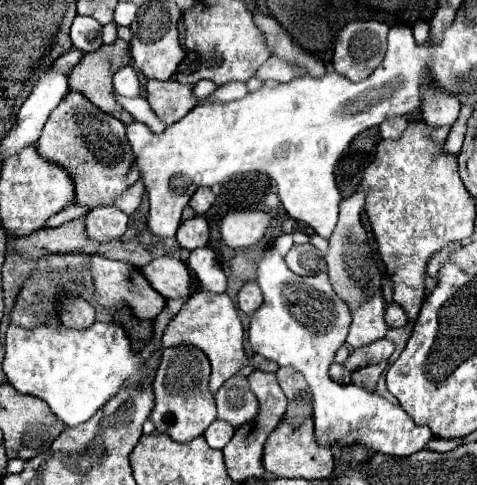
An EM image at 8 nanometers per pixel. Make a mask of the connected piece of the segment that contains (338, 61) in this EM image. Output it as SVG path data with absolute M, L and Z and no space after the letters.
M360 20L364 24L346 24L340 28L334 44L334 70L340 76L348 76L348 80L364 80L368 78L384 60L386 54L386 36L388 26L376 20Z

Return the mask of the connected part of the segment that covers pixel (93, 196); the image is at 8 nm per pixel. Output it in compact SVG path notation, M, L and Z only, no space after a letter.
M68 92L52 110L36 148L40 156L52 160L52 164L68 168L68 174L76 184L74 206L106 206L128 190L126 176L134 164L134 154L126 140L126 128L120 120L88 102L80 92Z

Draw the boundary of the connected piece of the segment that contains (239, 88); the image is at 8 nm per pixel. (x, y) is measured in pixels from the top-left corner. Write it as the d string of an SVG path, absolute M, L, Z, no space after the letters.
M232 82L232 84L224 84L224 86L216 88L216 92L212 92L212 94L208 96L208 100L212 100L212 102L232 102L232 100L244 98L246 94L248 94L246 84Z

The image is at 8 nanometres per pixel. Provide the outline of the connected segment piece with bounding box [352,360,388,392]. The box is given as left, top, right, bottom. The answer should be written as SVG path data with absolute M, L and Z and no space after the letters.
M386 360L384 362L380 362L380 364L376 364L376 366L366 366L366 368L360 368L360 370L354 370L352 372L352 384L358 384L360 388L364 388L364 390L372 390L374 392L374 386L376 386L376 382L378 382L378 376L382 374L382 370L386 368Z

